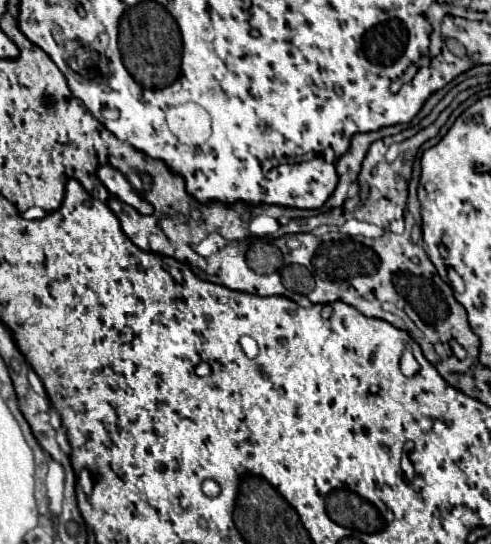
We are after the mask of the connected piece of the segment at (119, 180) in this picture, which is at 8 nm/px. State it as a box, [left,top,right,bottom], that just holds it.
[98,165,152,215]

